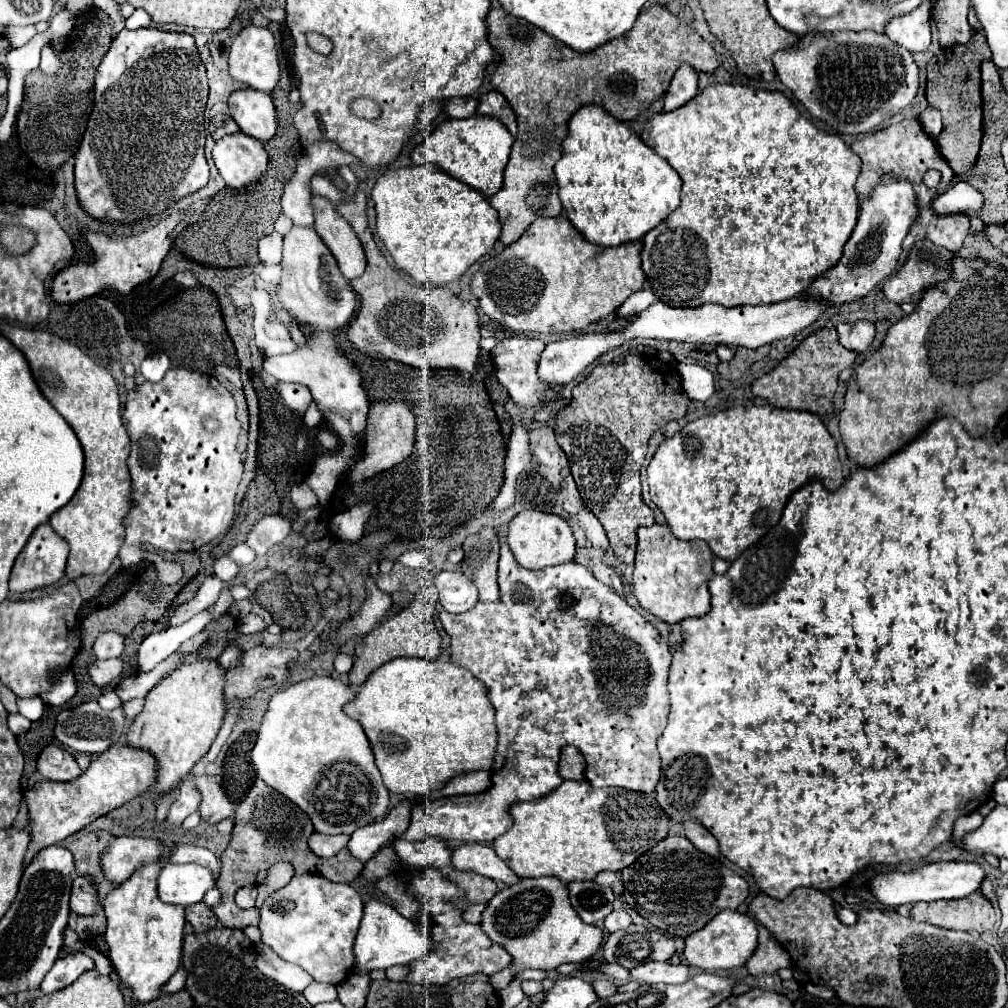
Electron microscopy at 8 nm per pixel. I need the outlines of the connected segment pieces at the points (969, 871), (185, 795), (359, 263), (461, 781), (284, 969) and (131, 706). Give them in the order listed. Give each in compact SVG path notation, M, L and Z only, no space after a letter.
M935 862L917 868L915 872L887 872L879 874L871 880L869 888L877 896L879 902L887 906L901 906L901 904L915 904L919 900L933 902L933 900L953 900L965 898L981 888L985 880L985 870L979 862Z
M191 782L183 784L183 786L179 788L179 794L177 794L175 802L171 804L171 808L169 808L169 812L167 812L167 822L179 826L189 814L197 812L199 802L201 802L201 796L197 794L197 788L195 788Z
M311 196L311 206L315 214L313 228L337 258L341 272L349 280L359 278L365 272L367 260L351 224L337 214L335 204L323 196Z
M489 772L465 774L465 778L457 778L457 780L449 782L449 786L445 786L445 790L437 790L437 794L433 794L433 798L439 798L439 796L457 796L457 794L475 794L475 792L487 790L489 784L491 784Z
M263 944L259 946L257 968L261 970L261 974L265 974L267 978L279 982L281 986L285 986L289 990L303 992L313 982L313 978L305 970L301 970L299 966L293 966L291 962L277 958L277 954L273 954L273 950L269 950Z
M143 698L127 700L127 702L123 702L123 706L121 706L121 708L125 710L125 716L127 716L129 720L133 720L133 718L143 710Z

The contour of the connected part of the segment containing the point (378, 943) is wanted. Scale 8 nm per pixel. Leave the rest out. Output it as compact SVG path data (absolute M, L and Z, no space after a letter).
M377 896L365 902L361 928L359 928L357 942L355 942L355 954L357 954L355 970L373 972L379 968L387 970L397 964L411 964L427 956L431 948L433 948L433 938L425 930L421 930L421 924L401 916L393 906L379 900Z

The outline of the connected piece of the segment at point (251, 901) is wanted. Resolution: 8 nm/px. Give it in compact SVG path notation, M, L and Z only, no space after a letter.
M243 886L235 894L235 902L239 908L253 908L257 898L257 888L255 886Z

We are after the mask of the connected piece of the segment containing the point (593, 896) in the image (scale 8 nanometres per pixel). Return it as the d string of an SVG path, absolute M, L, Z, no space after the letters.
M571 882L569 898L575 912L587 924L601 924L601 920L613 910L613 890L595 882Z

